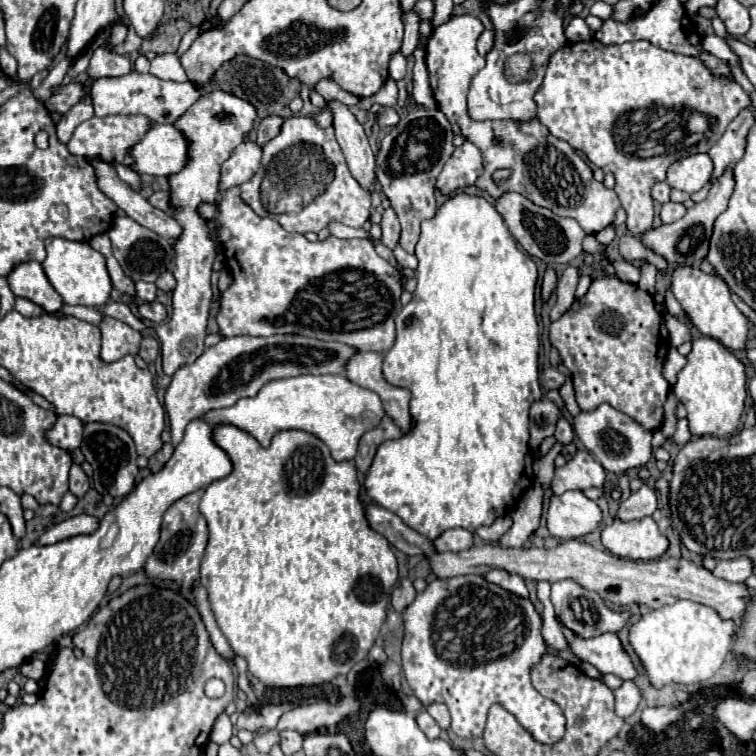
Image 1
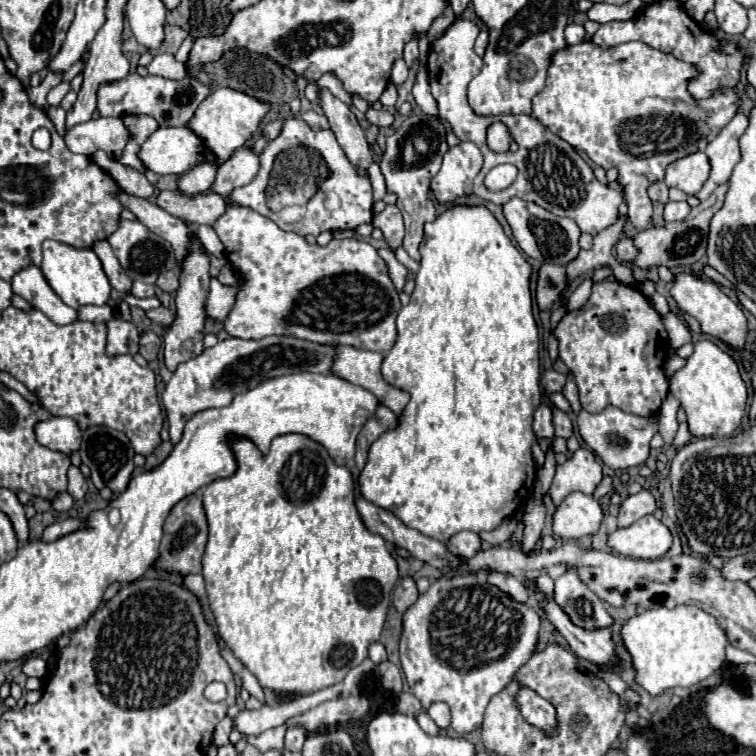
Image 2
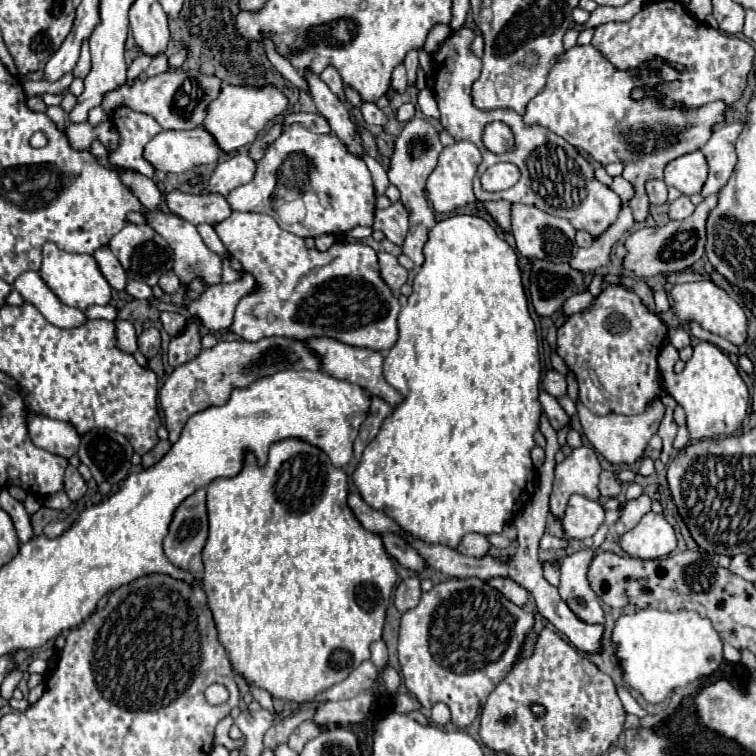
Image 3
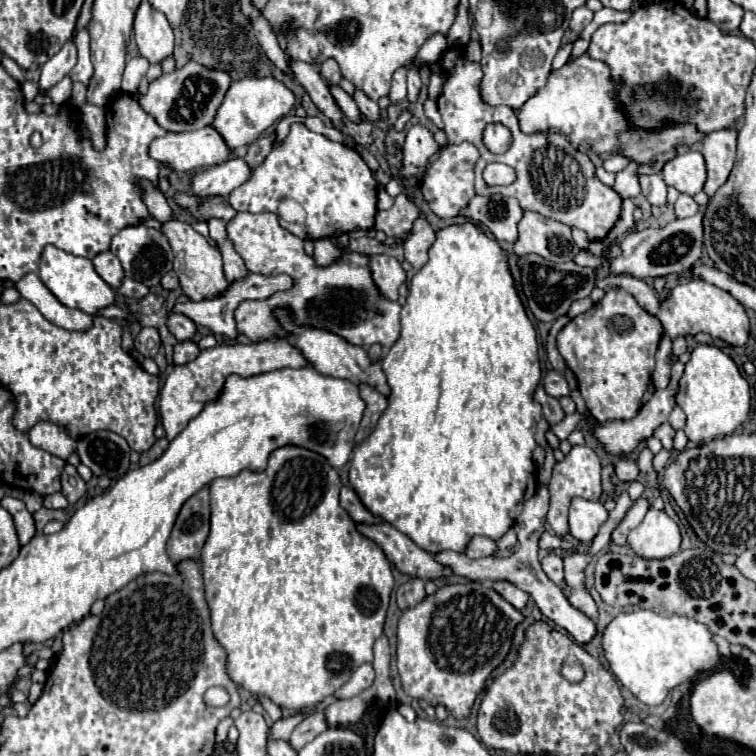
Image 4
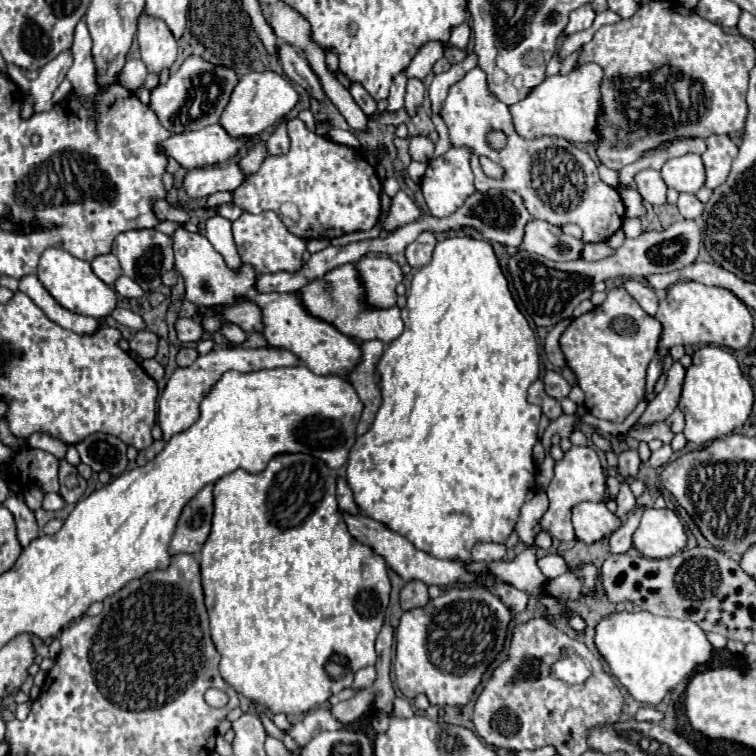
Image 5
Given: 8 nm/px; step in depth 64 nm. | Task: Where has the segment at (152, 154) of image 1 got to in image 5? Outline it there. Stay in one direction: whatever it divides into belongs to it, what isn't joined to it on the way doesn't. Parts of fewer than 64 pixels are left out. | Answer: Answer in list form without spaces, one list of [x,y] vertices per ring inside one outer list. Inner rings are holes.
[[[212,124],[208,128],[196,132],[172,134],[164,144],[164,152],[178,160],[178,164],[186,170],[200,166],[222,164],[238,154],[238,150],[248,144],[250,138],[234,138],[220,124]]]

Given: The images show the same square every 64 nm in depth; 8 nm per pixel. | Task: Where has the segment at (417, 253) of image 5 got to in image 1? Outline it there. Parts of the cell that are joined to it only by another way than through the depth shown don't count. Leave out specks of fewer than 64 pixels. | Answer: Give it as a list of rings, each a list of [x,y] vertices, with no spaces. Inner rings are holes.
[[[414,106],[390,134],[384,136],[382,146],[376,154],[376,176],[396,210],[402,224],[400,246],[414,254],[414,246],[420,238],[420,222],[436,214],[436,188],[434,182],[444,168],[444,162],[452,156],[452,128],[440,110],[424,110]]]

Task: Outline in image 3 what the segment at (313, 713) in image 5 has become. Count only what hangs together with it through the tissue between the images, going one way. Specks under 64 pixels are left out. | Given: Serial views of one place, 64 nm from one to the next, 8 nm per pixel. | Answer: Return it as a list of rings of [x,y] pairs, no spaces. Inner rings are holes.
[[[304,720],[288,738],[288,746],[296,752],[302,752],[304,744],[312,738],[316,738],[320,734],[320,724],[316,724],[314,720]]]

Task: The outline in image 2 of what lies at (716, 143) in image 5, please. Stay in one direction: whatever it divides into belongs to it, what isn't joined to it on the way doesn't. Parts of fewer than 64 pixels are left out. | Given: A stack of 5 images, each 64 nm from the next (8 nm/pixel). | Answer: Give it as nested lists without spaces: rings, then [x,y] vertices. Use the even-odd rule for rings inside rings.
[[[736,114],[720,132],[718,136],[708,144],[704,150],[710,158],[710,178],[702,186],[702,190],[696,194],[700,200],[706,200],[720,184],[730,180],[732,168],[740,162],[740,146],[738,140],[744,134],[748,126],[748,118],[744,114]]]

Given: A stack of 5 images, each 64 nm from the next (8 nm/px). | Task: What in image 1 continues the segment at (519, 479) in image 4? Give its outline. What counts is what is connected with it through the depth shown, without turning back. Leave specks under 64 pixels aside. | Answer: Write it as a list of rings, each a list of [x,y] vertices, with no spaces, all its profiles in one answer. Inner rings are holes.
[[[456,194],[448,198],[434,218],[422,222],[422,234],[416,244],[416,258],[420,262],[416,270],[418,286],[416,286],[416,292],[412,294],[410,304],[406,304],[396,316],[396,342],[390,348],[390,352],[384,356],[384,368],[382,368],[382,374],[390,384],[408,388],[412,392],[412,400],[410,400],[412,426],[400,438],[386,440],[376,448],[372,466],[368,468],[366,478],[364,478],[364,490],[378,506],[398,514],[406,526],[414,528],[416,532],[424,534],[430,540],[436,540],[448,528],[466,528],[474,532],[480,526],[490,526],[498,516],[510,514],[520,502],[520,496],[524,496],[524,492],[534,482],[534,470],[532,470],[534,456],[528,446],[528,440],[530,440],[528,412],[530,412],[530,406],[542,398],[542,390],[538,382],[540,336],[536,312],[534,312],[534,288],[536,288],[538,268],[534,260],[516,246],[514,238],[510,236],[496,208],[486,198],[468,196],[468,194]]]

